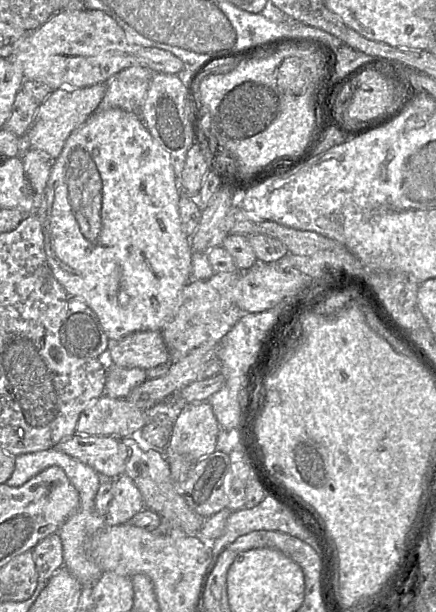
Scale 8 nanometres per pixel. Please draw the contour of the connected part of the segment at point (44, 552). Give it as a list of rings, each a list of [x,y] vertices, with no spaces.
[[[52,533],[32,550],[38,578],[47,581],[63,566],[63,549],[58,533]]]

